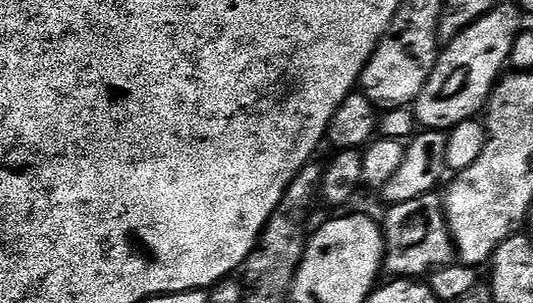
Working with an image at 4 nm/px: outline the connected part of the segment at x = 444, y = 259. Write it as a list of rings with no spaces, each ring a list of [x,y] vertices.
[[[433,192],[418,196],[418,200],[406,200],[397,206],[388,206],[386,212],[388,215],[382,218],[382,270],[385,275],[396,280],[420,280],[431,275],[433,270],[439,270],[441,266],[457,265],[456,245],[452,242],[452,233],[448,231],[444,199],[439,193]]]

